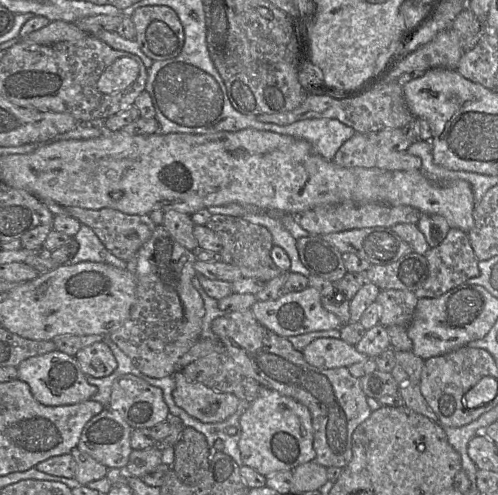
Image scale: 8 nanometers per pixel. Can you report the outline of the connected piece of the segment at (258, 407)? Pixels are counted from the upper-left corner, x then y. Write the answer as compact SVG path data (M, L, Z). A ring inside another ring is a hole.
M261 387L256 399L240 417L241 436L238 447L242 462L263 476L290 470L315 461L310 411L291 397Z

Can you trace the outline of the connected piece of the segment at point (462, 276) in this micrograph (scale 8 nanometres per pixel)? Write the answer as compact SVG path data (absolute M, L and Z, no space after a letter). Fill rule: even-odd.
M450 228L445 239L438 246L429 248L425 256L428 261L429 275L423 285L414 292L418 299L438 298L480 274L479 260L475 256L468 233L458 228Z

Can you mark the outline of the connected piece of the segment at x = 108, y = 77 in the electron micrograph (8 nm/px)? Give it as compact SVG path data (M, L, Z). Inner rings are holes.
M120 57L110 64L97 81L97 89L103 94L114 94L125 90L139 75L137 62Z

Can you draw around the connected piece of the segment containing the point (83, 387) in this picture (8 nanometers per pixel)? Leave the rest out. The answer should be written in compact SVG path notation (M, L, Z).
M59 350L30 357L22 361L18 369L18 379L26 382L33 397L46 406L77 404L92 398L97 387L88 383L75 357Z

